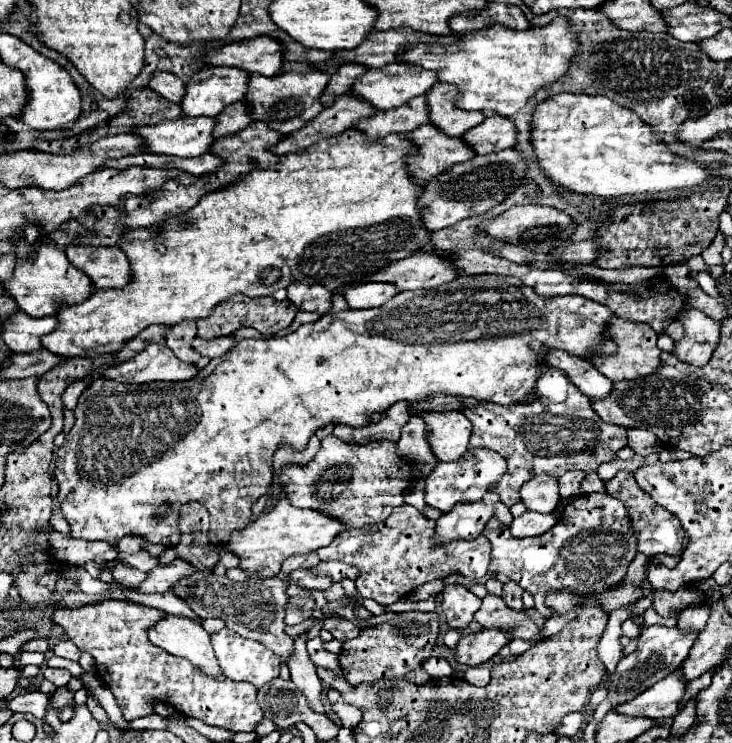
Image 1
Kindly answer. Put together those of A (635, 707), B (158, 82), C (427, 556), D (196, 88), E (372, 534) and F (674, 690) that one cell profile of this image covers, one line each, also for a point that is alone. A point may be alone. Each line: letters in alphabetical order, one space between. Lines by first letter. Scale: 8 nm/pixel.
A F
B
C E
D

